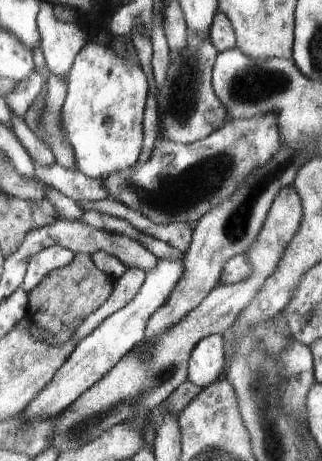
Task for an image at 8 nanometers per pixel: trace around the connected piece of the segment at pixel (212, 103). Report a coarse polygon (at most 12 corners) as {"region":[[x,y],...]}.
{"region":[[210,32],[170,50],[157,105],[164,136],[200,142],[227,121]]}

